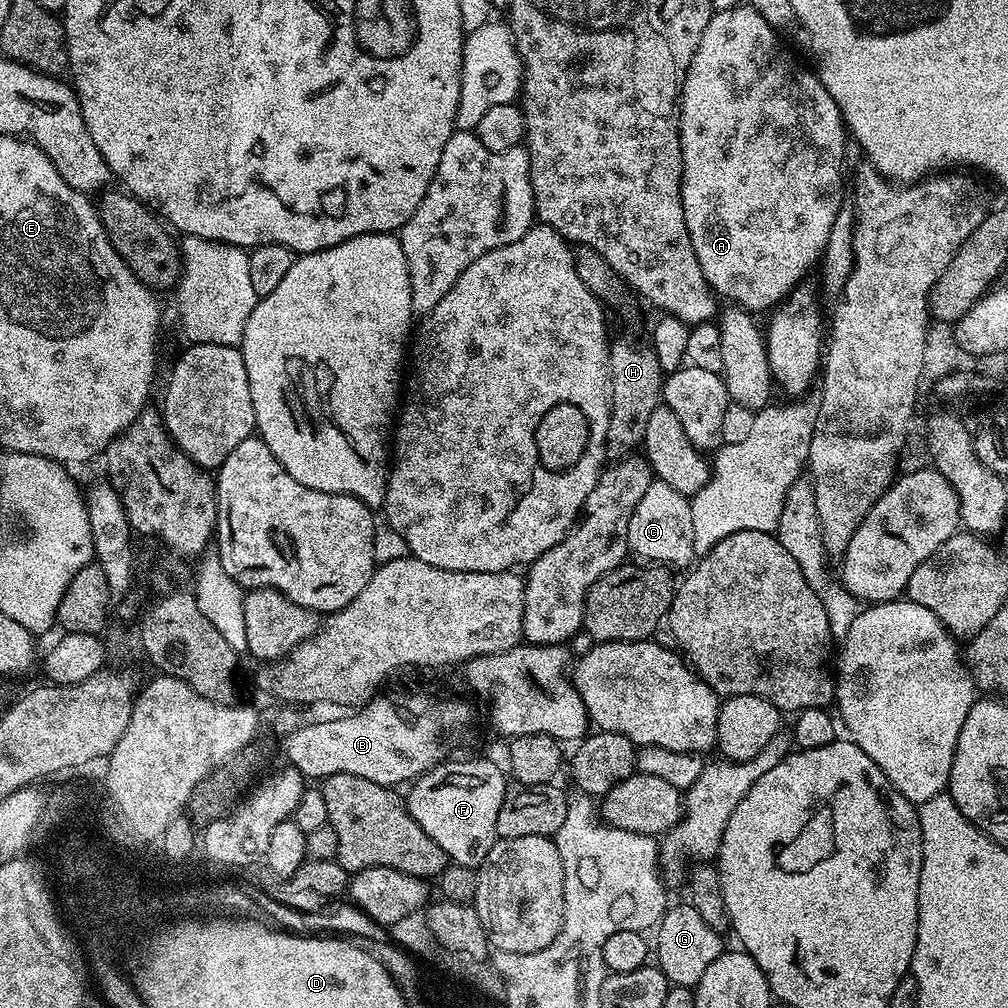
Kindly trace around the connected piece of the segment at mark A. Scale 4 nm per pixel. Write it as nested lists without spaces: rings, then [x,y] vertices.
[[[741,6],[721,12],[713,11],[710,22],[706,22],[706,30],[702,30],[702,42],[698,42],[694,58],[690,58],[690,70],[680,89],[682,210],[686,214],[686,228],[690,230],[690,242],[694,246],[694,254],[698,254],[698,266],[702,266],[702,274],[717,297],[724,299],[725,296],[735,307],[745,308],[753,314],[775,309],[807,277],[804,275],[821,263],[836,218],[838,201],[835,192],[840,188],[840,167],[844,164],[846,129],[834,98],[830,98],[826,86],[822,86],[815,71],[807,67],[804,69],[780,45],[779,39],[781,37],[776,29],[766,22],[766,18],[762,18],[757,8]]]

